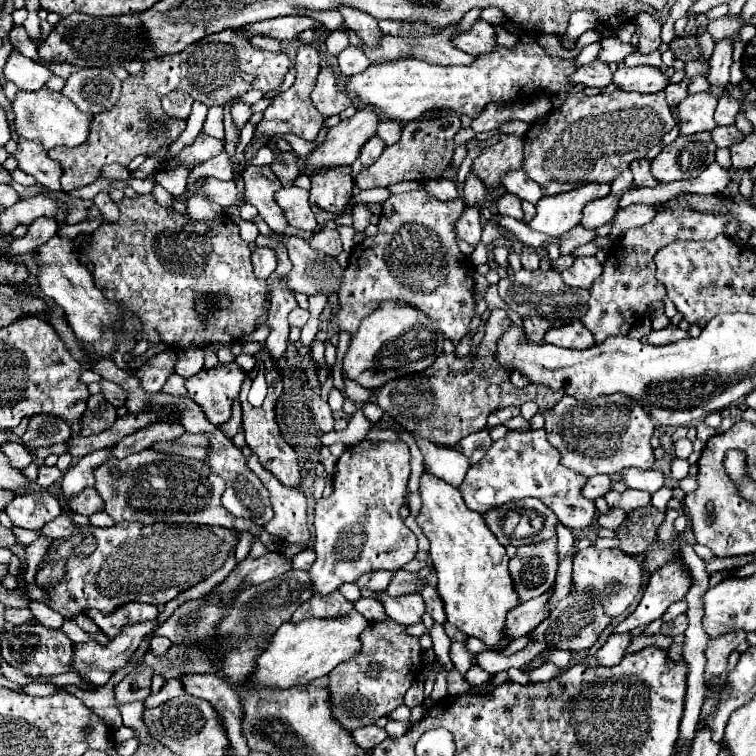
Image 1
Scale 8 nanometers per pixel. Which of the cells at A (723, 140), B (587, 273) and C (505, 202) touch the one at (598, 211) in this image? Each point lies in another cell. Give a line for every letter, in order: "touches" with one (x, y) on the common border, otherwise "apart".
A: apart
B: apart
C: apart

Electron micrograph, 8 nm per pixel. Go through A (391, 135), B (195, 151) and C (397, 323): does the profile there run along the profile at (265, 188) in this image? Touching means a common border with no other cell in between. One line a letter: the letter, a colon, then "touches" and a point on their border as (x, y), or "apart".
A: apart
B: apart
C: apart

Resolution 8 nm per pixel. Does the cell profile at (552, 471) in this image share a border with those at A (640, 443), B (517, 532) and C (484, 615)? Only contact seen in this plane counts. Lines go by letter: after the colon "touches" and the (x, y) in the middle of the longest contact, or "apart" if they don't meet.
A: touches (560, 456)
B: touches (526, 497)
C: touches (467, 505)

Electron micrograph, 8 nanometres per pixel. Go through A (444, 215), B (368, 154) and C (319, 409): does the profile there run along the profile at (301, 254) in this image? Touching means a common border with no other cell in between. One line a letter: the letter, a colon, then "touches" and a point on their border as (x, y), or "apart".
A: touches (341, 280)
B: apart
C: apart

